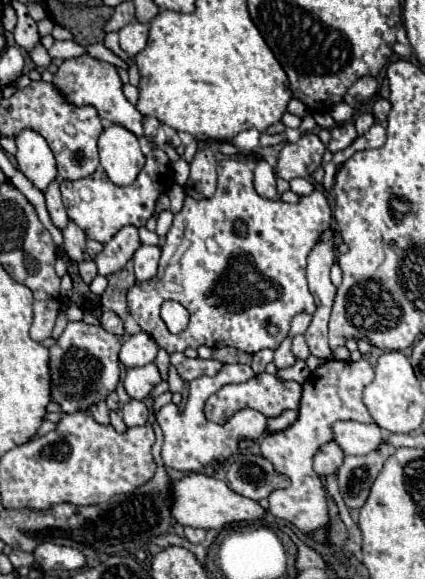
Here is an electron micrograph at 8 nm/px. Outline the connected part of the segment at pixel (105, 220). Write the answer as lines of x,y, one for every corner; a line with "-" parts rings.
152,147
152,153
148,153
148,161
138,173
136,181
132,185
120,187
112,183
102,167
94,171
92,177
78,179
78,181
62,181
62,201
66,207
68,217
86,233
88,239
106,243
110,241
124,225
136,225
142,227
152,217
154,203
160,193
166,191
166,177
170,173
170,159
166,153
158,147

